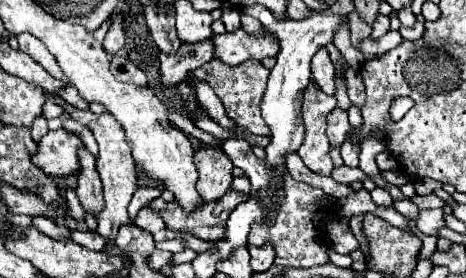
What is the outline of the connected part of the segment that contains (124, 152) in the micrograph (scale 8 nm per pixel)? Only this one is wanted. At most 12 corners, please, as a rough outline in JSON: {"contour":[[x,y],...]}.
{"contour":[[111,113],[91,121],[103,209],[97,233],[111,251],[137,191],[137,167]]}

